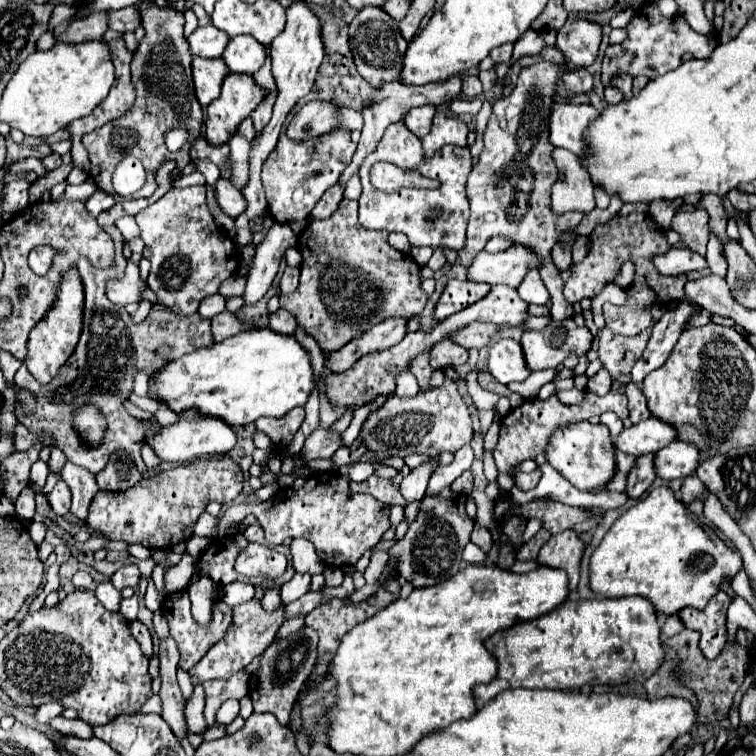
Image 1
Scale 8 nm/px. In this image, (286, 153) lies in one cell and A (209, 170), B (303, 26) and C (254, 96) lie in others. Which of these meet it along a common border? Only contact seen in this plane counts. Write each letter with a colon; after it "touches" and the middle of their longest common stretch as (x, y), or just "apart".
A: apart
B: touches (260, 176)
C: apart

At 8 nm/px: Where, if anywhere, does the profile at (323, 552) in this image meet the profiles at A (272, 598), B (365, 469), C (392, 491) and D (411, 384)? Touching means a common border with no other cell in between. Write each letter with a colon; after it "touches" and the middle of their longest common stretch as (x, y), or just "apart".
A: apart
B: touches (345, 474)
C: touches (368, 494)
D: apart

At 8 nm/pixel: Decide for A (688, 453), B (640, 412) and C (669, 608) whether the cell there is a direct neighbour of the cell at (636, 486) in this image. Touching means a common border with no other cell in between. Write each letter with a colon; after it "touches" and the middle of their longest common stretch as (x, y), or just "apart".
A: touches (652, 466)
B: apart
C: touches (642, 496)

